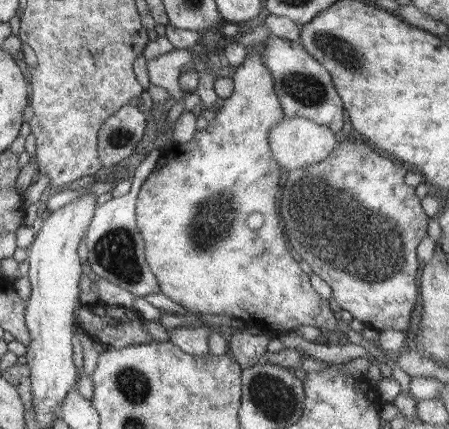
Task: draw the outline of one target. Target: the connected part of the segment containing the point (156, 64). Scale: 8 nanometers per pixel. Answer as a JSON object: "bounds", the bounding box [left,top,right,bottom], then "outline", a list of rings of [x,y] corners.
{"bounds":[146,49,191,102],"outline":[[[173,49],[165,55],[159,55],[146,61],[148,84],[162,87],[172,97],[173,102],[183,99],[185,93],[178,84],[181,67],[191,62],[191,53],[187,50]]]}

